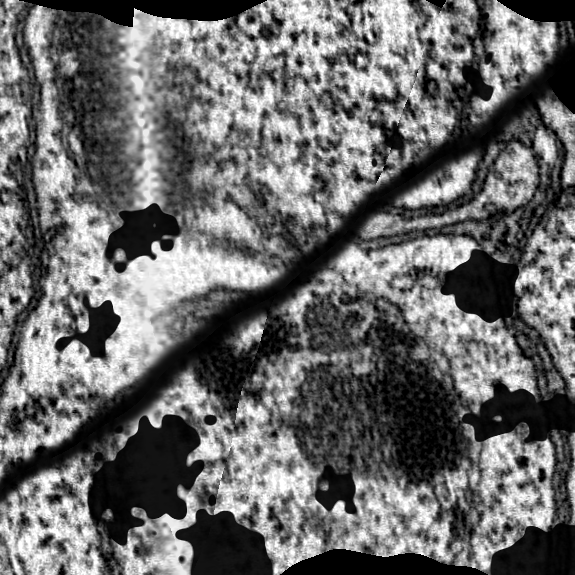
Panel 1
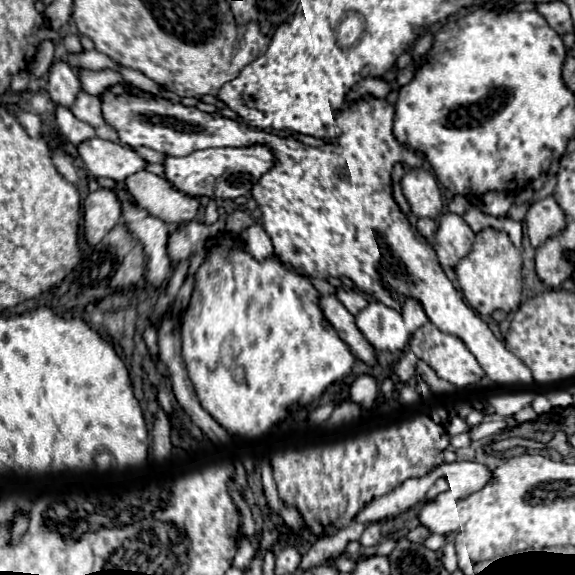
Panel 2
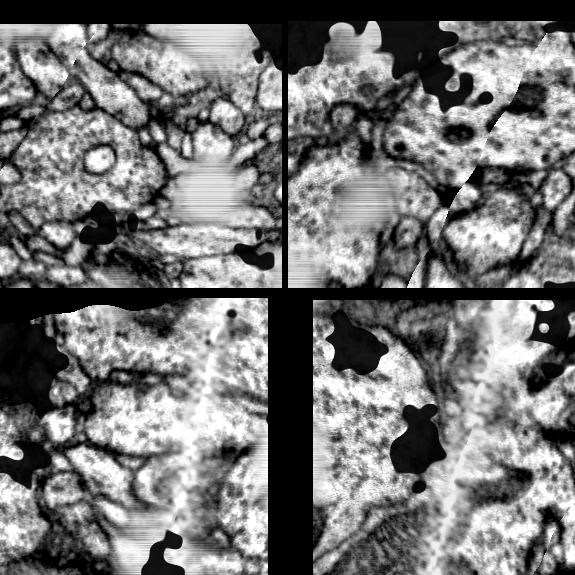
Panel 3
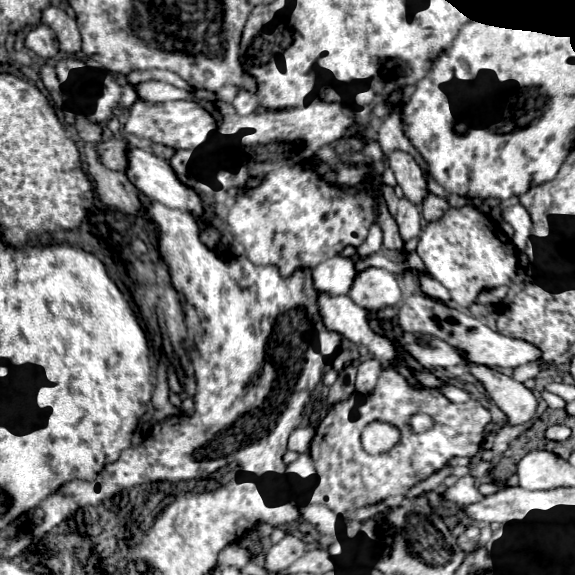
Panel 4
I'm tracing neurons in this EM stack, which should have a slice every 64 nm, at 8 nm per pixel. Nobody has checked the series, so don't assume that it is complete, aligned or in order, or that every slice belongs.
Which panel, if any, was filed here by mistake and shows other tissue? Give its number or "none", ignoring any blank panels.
1

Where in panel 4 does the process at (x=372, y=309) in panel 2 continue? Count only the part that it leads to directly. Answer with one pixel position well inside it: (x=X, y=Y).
(x=375, y=289)

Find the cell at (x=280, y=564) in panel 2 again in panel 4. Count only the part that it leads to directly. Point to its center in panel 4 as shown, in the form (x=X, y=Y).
(x=281, y=556)

